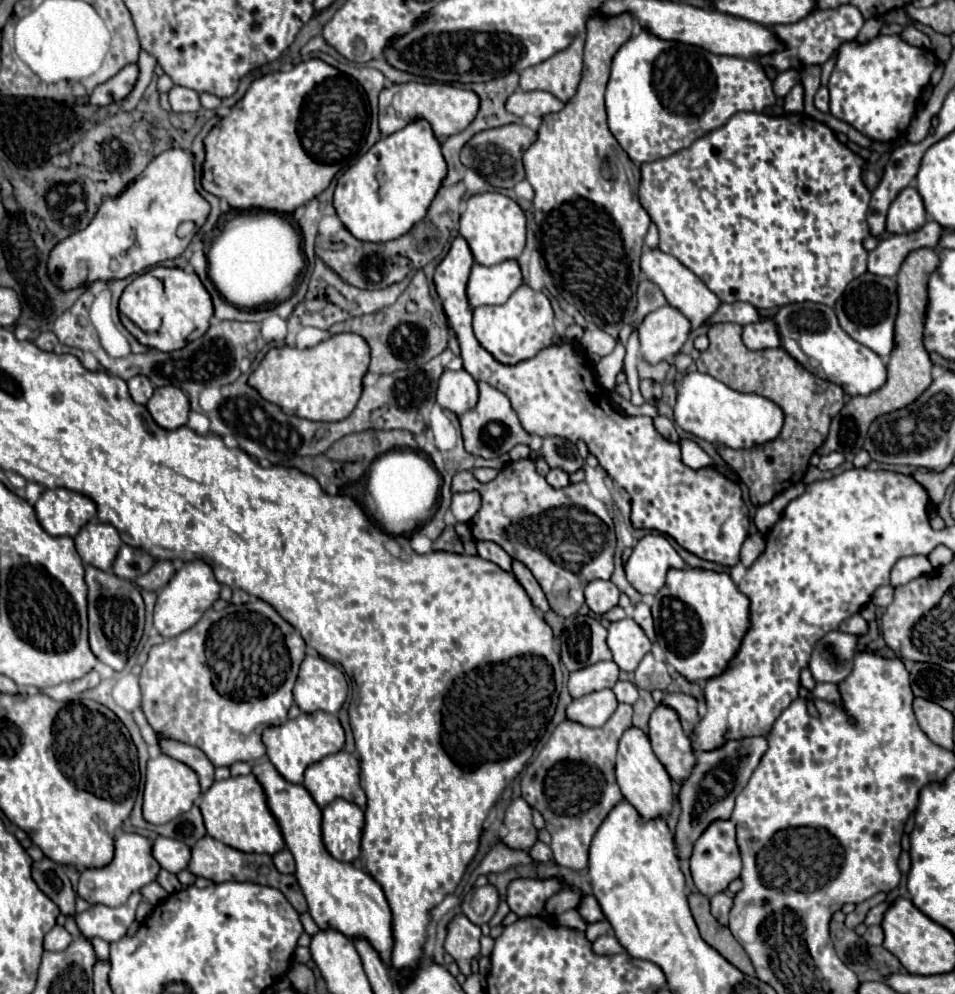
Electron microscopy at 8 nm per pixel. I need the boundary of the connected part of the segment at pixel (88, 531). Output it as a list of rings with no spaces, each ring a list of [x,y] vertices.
[[[96,519],[88,521],[80,529],[80,533],[74,537],[74,543],[84,563],[98,567],[102,571],[108,571],[112,567],[116,553],[122,547],[118,531],[112,525],[100,523]]]

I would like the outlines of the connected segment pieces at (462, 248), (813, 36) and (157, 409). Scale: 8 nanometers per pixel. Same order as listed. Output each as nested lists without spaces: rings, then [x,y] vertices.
[[[456,237],[452,241],[448,255],[440,261],[440,265],[434,271],[436,293],[442,301],[444,313],[450,321],[450,327],[460,341],[464,369],[474,379],[486,381],[494,389],[508,395],[526,433],[540,437],[540,439],[556,435],[556,437],[564,437],[570,441],[578,441],[578,439],[586,441],[590,453],[596,455],[598,463],[610,473],[610,477],[620,487],[624,487],[630,493],[630,501],[632,501],[630,519],[632,519],[634,527],[656,529],[664,535],[674,537],[684,549],[688,549],[690,553],[694,553],[702,559],[720,563],[724,567],[734,567],[740,561],[740,547],[742,547],[742,543],[748,535],[748,527],[750,527],[750,513],[748,513],[748,507],[742,499],[740,487],[736,483],[728,481],[724,475],[716,473],[712,467],[698,469],[698,471],[686,467],[680,459],[680,445],[664,439],[654,429],[652,417],[630,417],[630,415],[622,415],[620,411],[612,409],[608,397],[596,385],[584,353],[580,353],[580,349],[570,345],[566,339],[564,339],[562,347],[548,347],[548,349],[540,351],[540,355],[526,359],[524,363],[518,363],[516,367],[504,367],[502,363],[496,363],[496,359],[492,359],[492,355],[488,355],[488,351],[484,351],[480,347],[480,343],[476,341],[476,337],[472,333],[472,311],[470,311],[468,299],[466,299],[466,283],[468,283],[472,263],[474,263],[474,259],[472,259],[466,239]]]
[[[840,5],[838,9],[828,9],[828,11],[814,11],[802,21],[792,25],[776,25],[772,29],[776,31],[776,35],[780,35],[780,39],[784,39],[784,43],[788,43],[788,51],[780,51],[780,55],[764,55],[760,63],[774,65],[778,71],[786,71],[790,67],[802,69],[804,65],[822,65],[836,51],[836,47],[840,47],[846,41],[854,41],[862,25],[864,17],[852,5]]]
[[[168,385],[154,391],[152,399],[146,403],[146,409],[162,429],[178,429],[188,421],[190,403],[178,387]]]

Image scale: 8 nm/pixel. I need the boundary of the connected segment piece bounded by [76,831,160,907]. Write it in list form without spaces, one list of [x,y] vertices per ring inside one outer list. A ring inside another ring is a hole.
[[[116,833],[114,837],[114,857],[104,867],[88,867],[80,871],[78,881],[78,895],[86,899],[88,903],[102,903],[108,907],[118,907],[120,903],[126,903],[128,895],[134,891],[140,891],[144,885],[152,883],[160,871],[160,865],[150,855],[152,843],[136,833]]]

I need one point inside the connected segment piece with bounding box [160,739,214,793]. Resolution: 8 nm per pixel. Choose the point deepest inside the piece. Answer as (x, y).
(192, 756)

